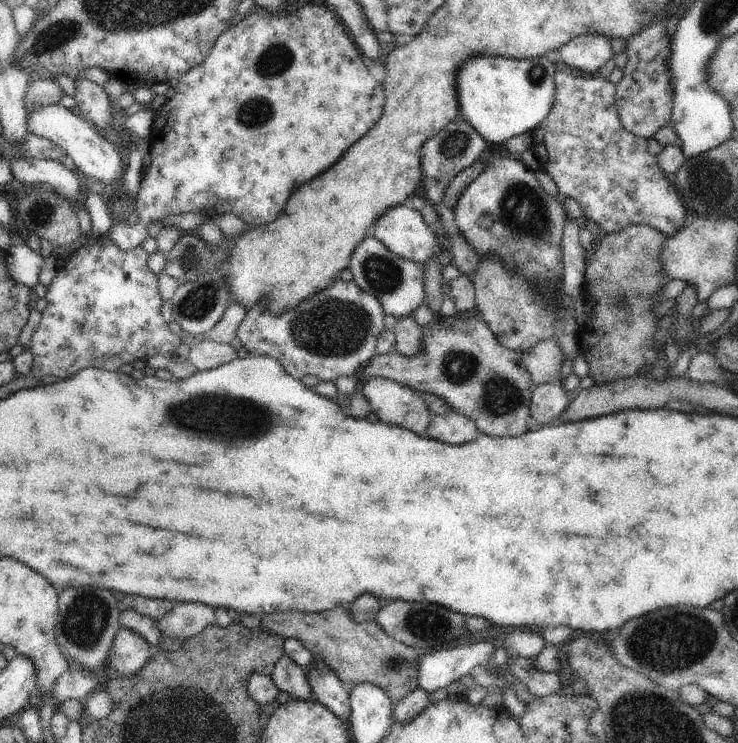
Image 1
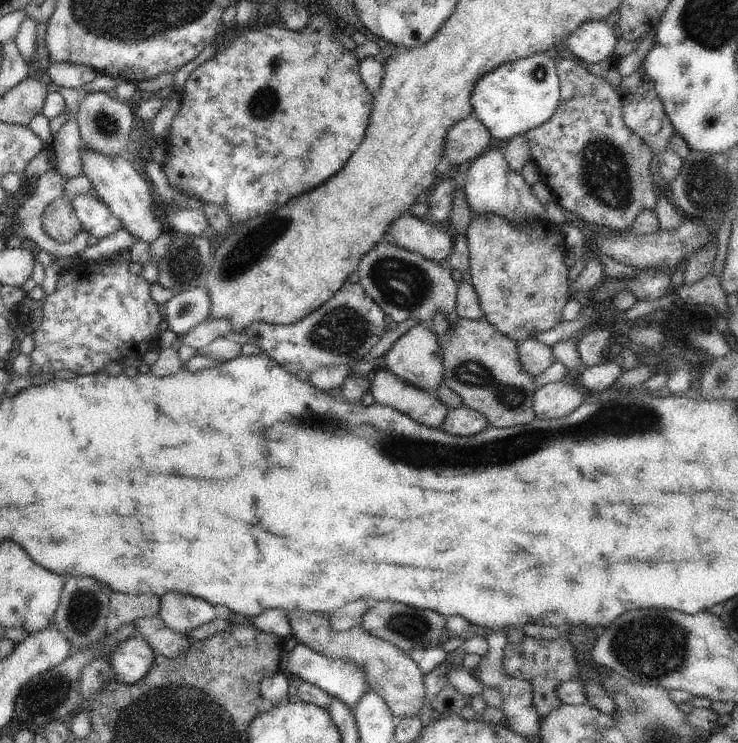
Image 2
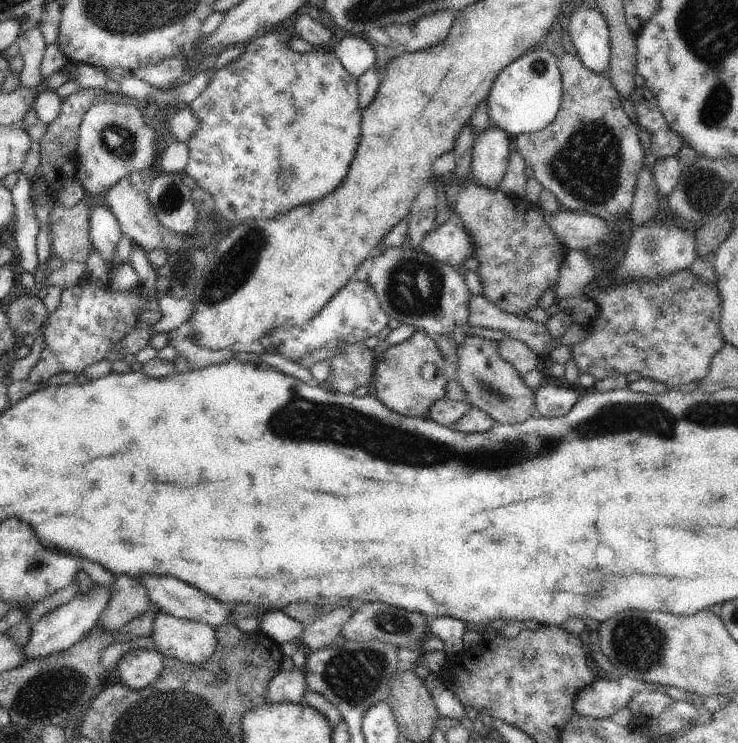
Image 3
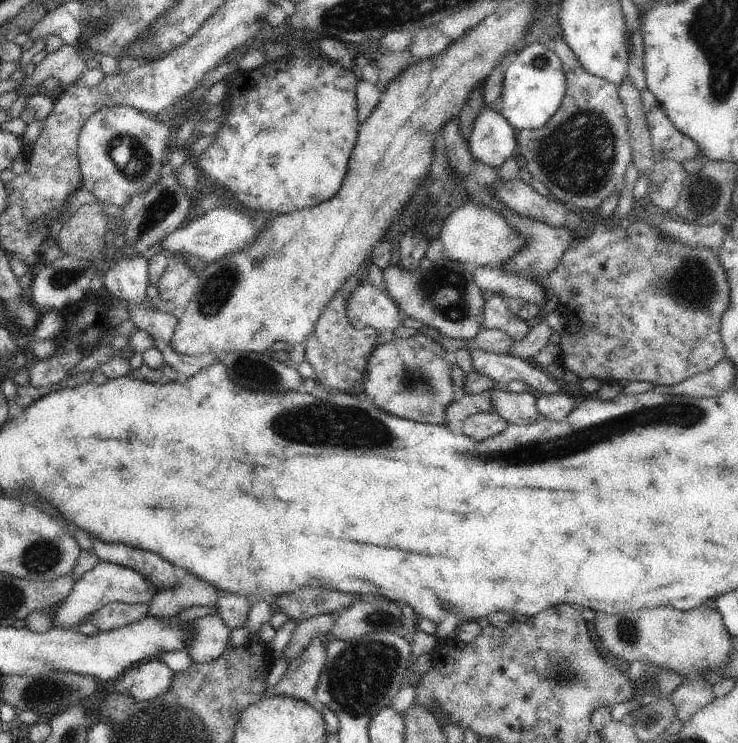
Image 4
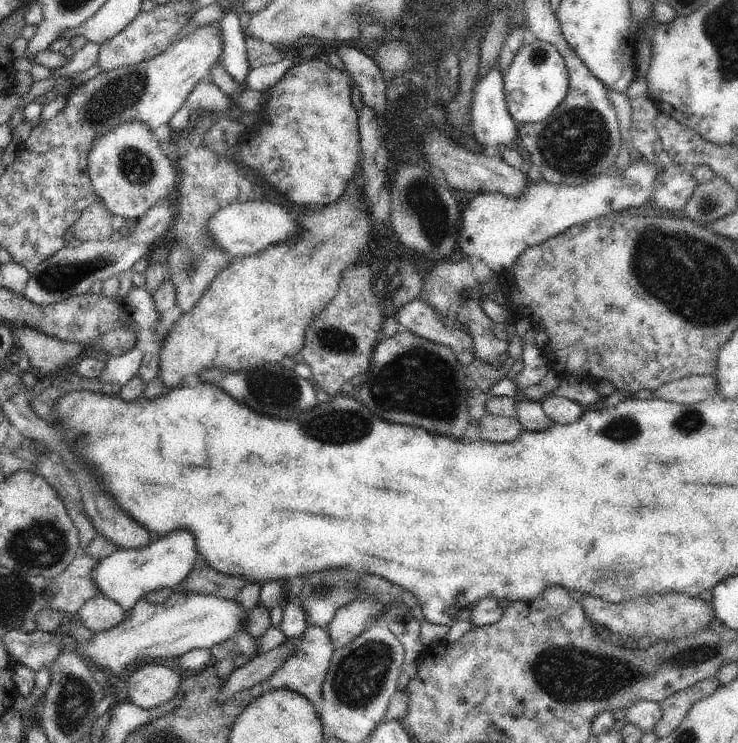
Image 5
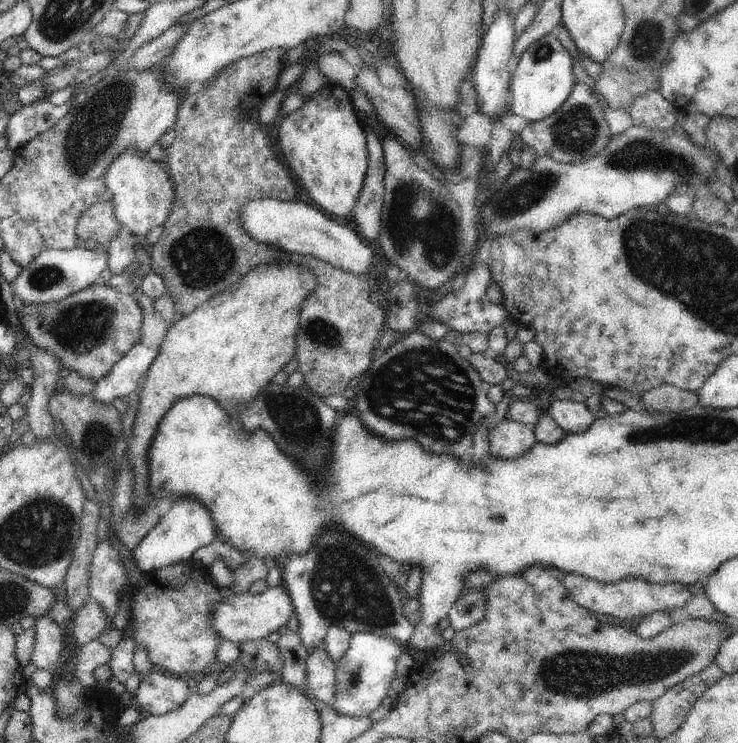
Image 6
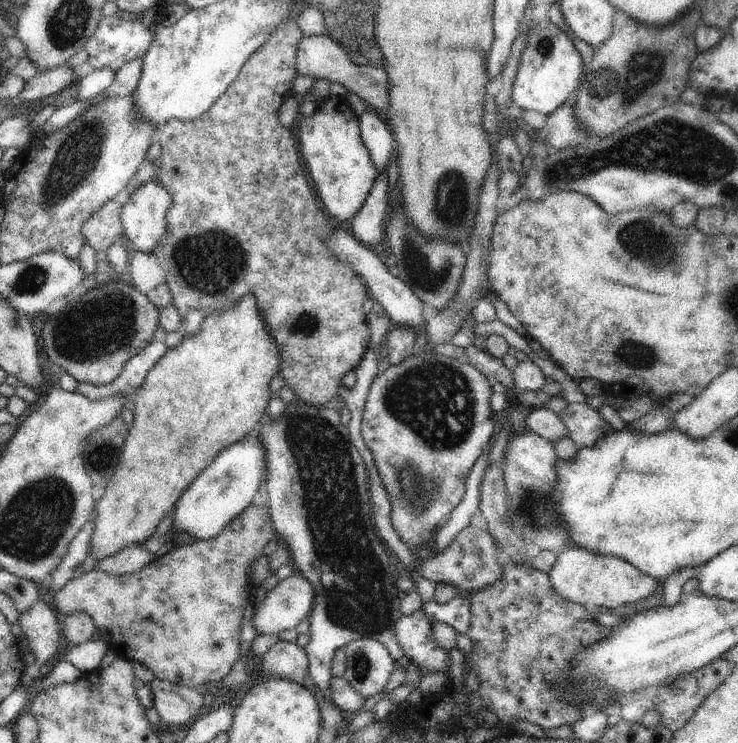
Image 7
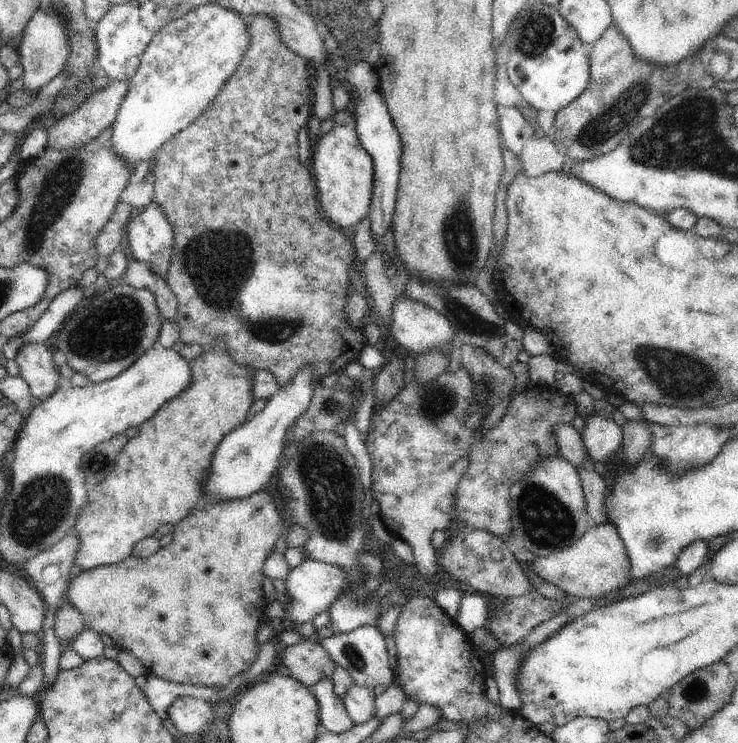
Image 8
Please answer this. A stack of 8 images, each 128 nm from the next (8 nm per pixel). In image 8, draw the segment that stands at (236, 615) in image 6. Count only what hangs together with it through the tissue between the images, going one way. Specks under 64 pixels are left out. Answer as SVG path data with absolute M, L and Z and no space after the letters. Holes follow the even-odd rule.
M306 560L289 571L286 576L286 594L288 594L288 602L282 604L277 599L266 607L266 614L270 619L278 618L281 622L290 627L292 624L301 625L304 622L312 622L318 614L322 614L332 606L334 600L338 600L340 590L346 588L347 571L334 566L334 564L326 564L326 562L316 562L316 560Z

